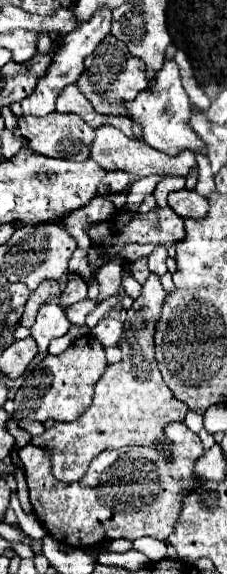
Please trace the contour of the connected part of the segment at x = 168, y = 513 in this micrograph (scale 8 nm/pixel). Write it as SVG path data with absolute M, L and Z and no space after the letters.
M174 421L164 427L164 445L156 441L124 449L106 449L100 457L92 459L88 473L80 481L64 483L52 475L48 449L32 443L18 449L34 513L48 533L68 549L86 549L112 539L136 541L140 537L152 537L168 541L176 527L184 495L192 491L198 479L194 463L202 453L200 437L184 423Z

